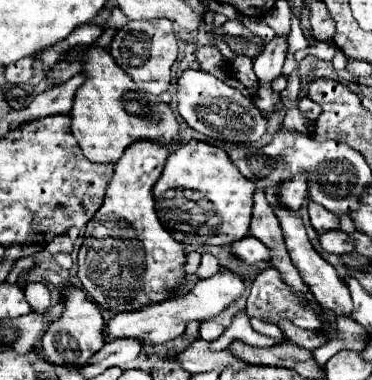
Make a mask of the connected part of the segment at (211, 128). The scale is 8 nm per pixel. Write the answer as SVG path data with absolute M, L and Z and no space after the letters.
M186 69L178 79L178 113L194 129L220 141L260 141L266 133L266 117L254 107L254 103L238 89L222 83L206 71Z

